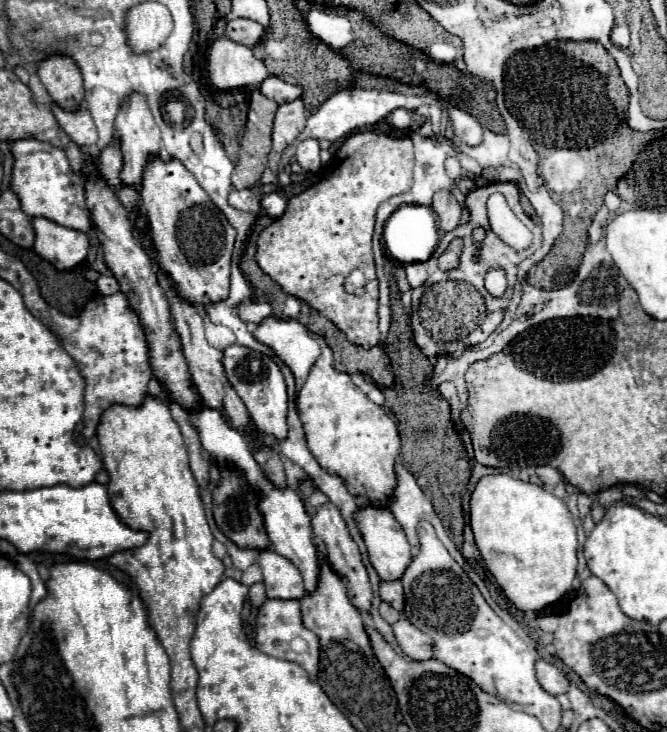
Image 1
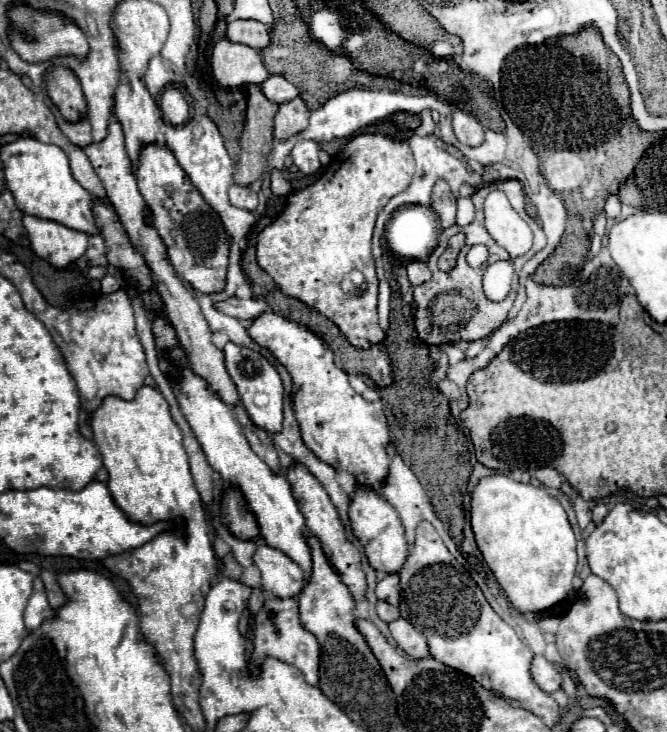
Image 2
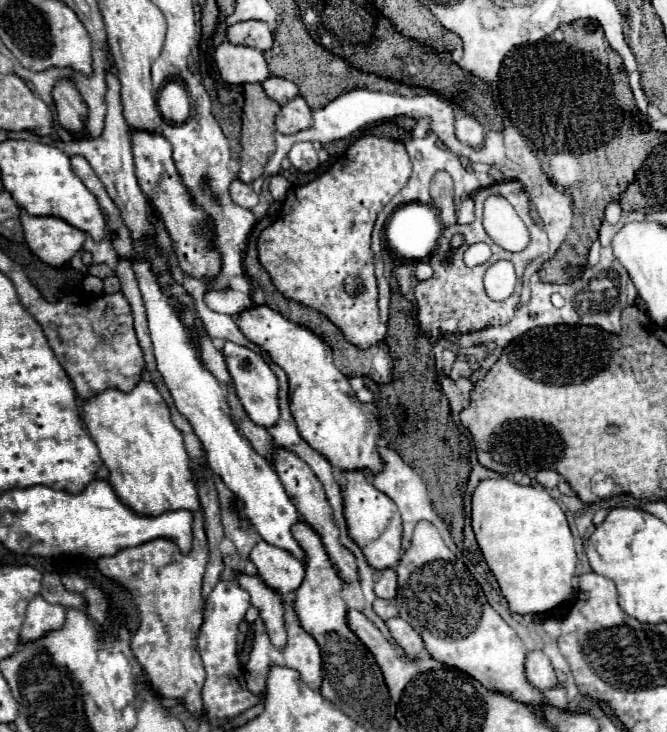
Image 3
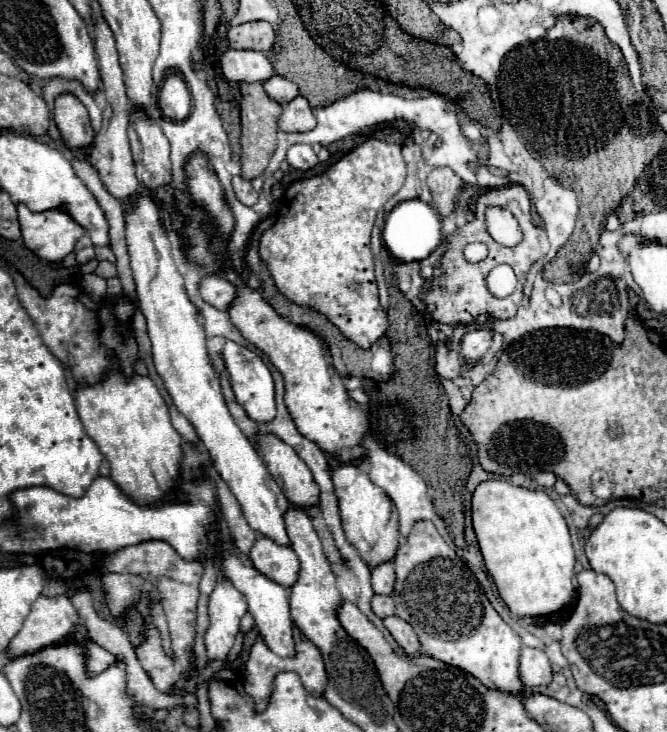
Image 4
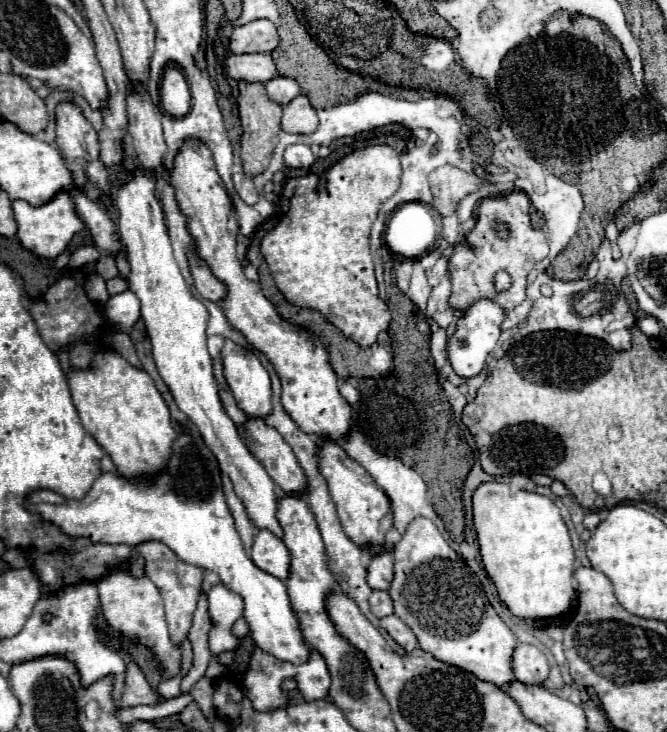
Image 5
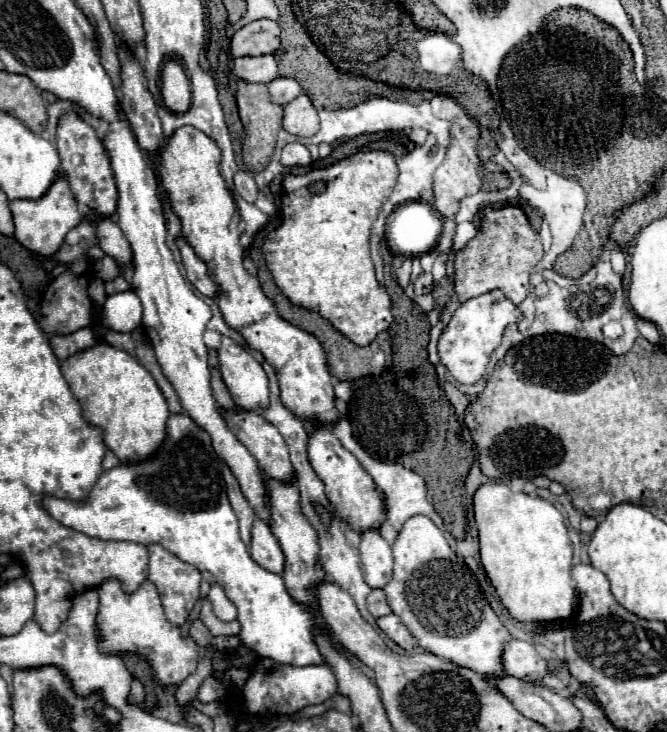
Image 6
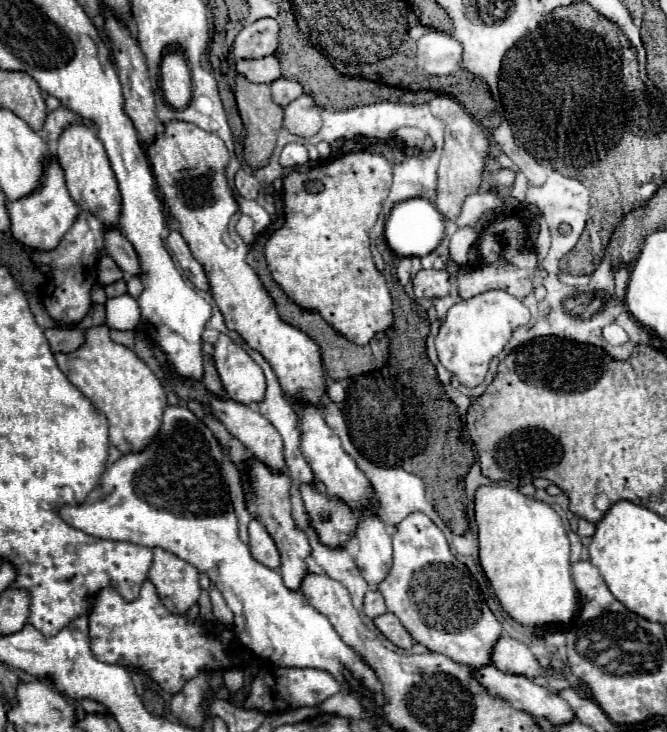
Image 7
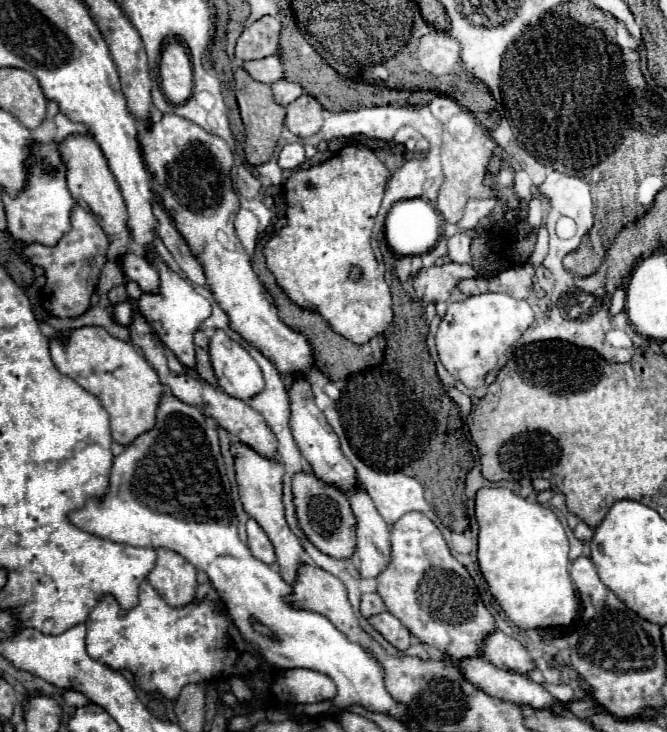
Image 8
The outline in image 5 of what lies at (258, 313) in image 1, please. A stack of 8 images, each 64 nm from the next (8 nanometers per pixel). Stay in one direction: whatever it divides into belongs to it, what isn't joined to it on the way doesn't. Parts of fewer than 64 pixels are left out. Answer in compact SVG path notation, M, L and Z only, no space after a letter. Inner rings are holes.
M196 256L190 258L190 266L192 266L194 286L196 286L198 294L204 300L210 300L210 302L224 300L224 296L228 294L226 284L222 280L216 280L216 276L212 276L212 272L210 272L210 268L206 264L198 264Z

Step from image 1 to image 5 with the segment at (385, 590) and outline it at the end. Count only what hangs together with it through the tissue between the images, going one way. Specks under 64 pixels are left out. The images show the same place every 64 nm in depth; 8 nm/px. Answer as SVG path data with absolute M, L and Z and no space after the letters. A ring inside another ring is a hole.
M384 552L370 558L368 564L368 584L374 590L388 590L392 584L392 552Z

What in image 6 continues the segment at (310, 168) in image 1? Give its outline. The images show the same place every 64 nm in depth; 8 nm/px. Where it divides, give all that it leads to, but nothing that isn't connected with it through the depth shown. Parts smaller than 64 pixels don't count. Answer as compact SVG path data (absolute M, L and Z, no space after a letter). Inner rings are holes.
M296 142L296 144L288 144L284 150L282 150L282 164L284 166L310 166L312 164L312 156L310 156L310 150Z

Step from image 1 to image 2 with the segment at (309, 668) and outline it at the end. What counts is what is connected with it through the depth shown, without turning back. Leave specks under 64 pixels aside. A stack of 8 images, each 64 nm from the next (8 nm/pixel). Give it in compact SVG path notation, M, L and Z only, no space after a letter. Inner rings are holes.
M268 598L262 610L256 614L254 624L254 654L252 664L258 666L266 656L274 656L282 662L288 662L302 670L308 684L318 684L318 664L320 664L320 646L316 636L308 632L298 618L298 598Z

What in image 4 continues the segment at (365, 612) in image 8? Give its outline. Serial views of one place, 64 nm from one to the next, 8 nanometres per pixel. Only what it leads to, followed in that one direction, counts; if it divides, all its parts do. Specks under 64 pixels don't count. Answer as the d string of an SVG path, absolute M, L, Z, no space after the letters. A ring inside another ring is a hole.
M374 596L372 598L372 612L378 616L378 618L388 618L388 616L394 616L396 608L394 608L394 600L390 596Z

